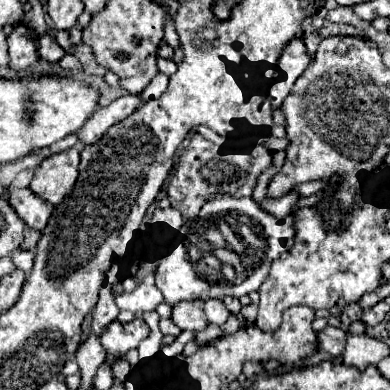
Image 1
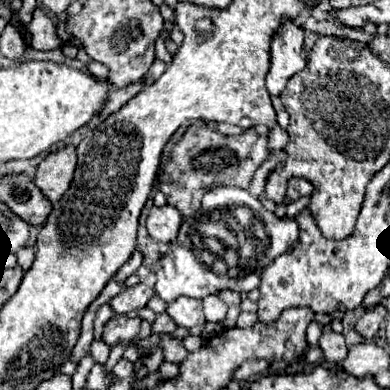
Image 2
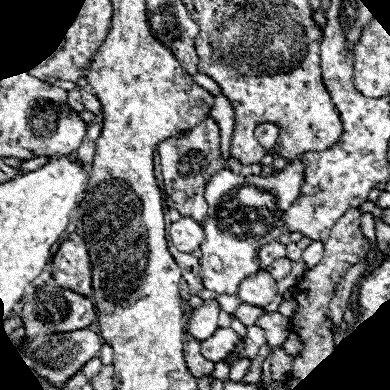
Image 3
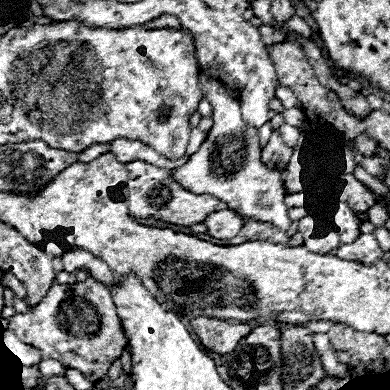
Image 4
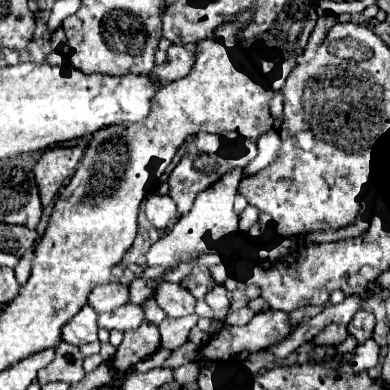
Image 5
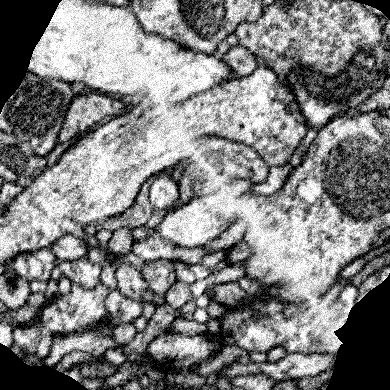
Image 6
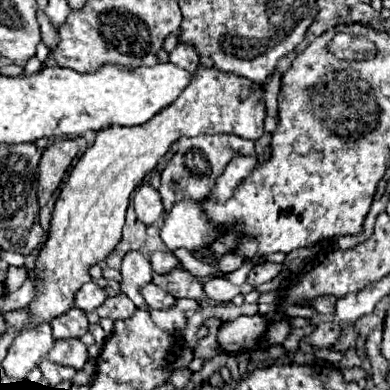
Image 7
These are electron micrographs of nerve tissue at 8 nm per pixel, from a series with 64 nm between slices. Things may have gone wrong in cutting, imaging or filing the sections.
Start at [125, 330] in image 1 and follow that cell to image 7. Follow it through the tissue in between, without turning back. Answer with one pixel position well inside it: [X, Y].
[119, 308]

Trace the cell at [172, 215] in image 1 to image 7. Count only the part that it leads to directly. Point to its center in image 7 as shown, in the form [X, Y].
[148, 204]

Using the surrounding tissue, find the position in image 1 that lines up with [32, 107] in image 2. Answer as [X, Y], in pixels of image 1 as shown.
[32, 109]

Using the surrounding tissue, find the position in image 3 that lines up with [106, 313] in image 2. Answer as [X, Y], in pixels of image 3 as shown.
[201, 344]

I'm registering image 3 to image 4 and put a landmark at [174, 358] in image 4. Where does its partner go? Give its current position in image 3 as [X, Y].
[35, 220]

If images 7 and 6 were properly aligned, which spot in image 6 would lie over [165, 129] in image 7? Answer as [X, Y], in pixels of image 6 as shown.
[193, 118]

